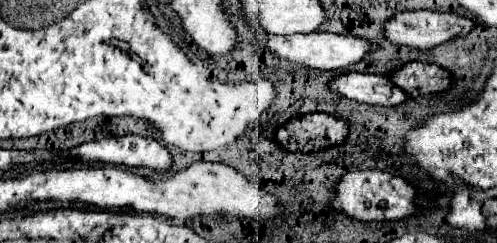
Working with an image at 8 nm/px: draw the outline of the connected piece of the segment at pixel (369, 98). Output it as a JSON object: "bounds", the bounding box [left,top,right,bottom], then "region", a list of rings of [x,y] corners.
{"bounds":[330,72,408,106],"region":[[[348,72],[330,82],[330,88],[350,100],[374,104],[374,106],[398,106],[408,100],[408,94],[400,90],[386,76]]]}

